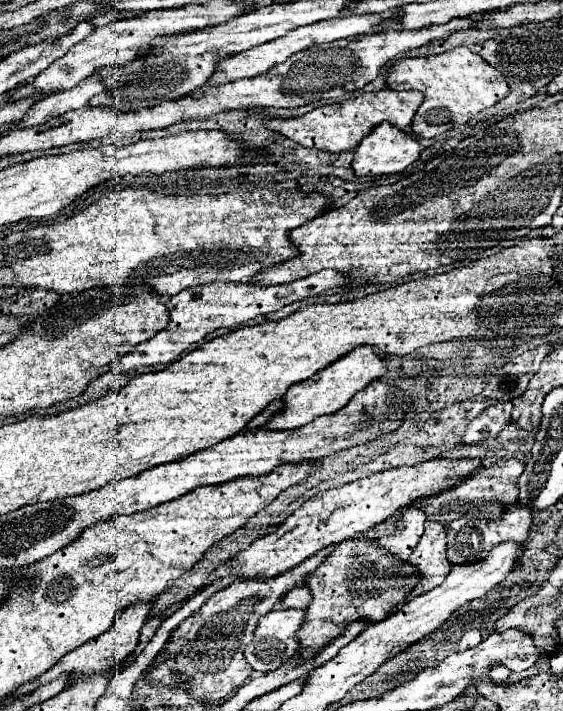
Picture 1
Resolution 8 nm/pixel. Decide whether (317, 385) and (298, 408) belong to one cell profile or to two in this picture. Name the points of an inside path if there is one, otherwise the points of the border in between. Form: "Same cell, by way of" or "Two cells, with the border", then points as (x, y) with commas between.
Same cell, by way of (304, 397)

